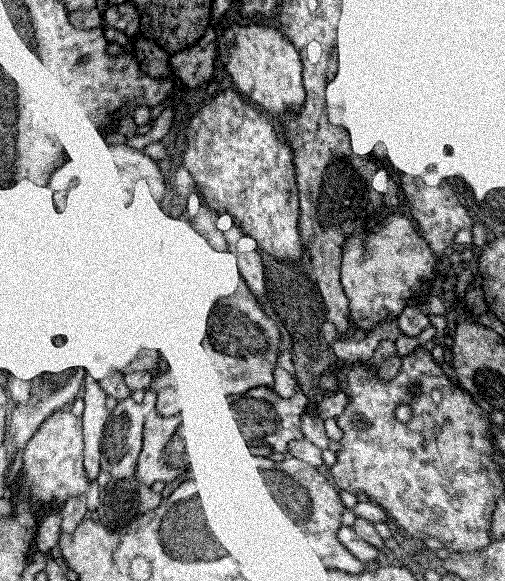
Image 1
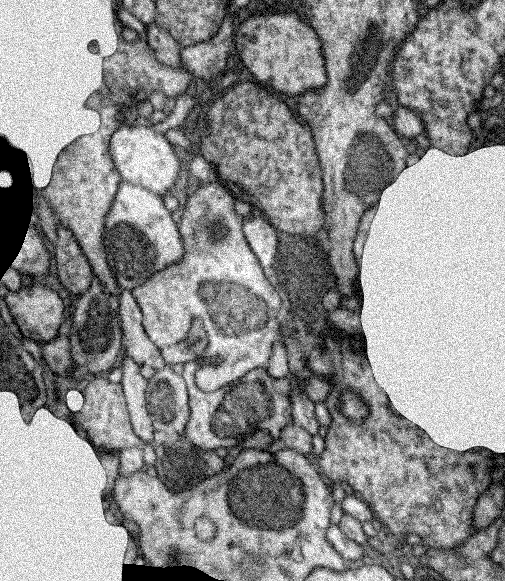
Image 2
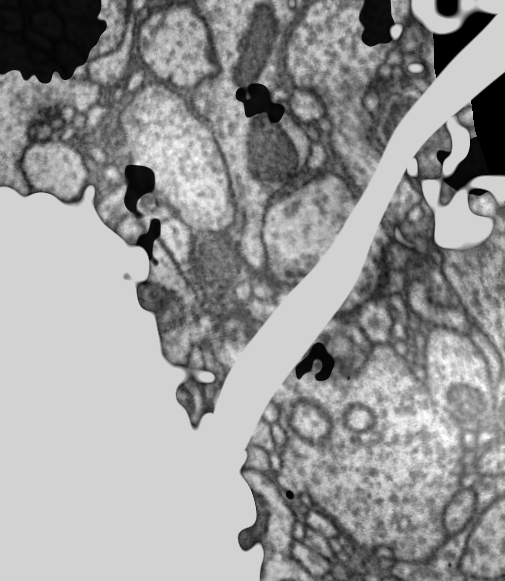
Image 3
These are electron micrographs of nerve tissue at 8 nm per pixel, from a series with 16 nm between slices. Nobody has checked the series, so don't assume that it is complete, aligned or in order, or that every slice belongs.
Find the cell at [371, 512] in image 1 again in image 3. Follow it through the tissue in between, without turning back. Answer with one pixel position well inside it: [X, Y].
[316, 520]

